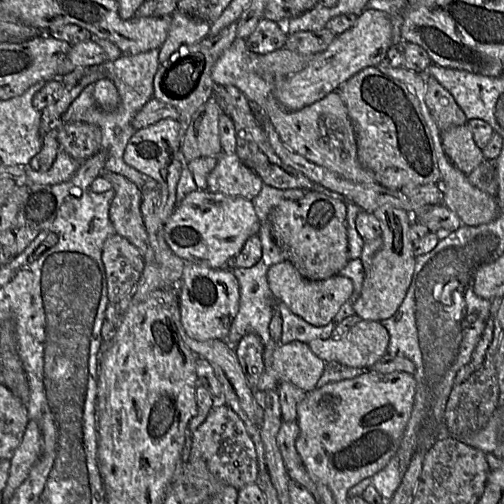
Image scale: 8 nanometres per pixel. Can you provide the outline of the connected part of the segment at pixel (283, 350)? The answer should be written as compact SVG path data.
M299 341L279 343L272 355L272 368L277 386L289 382L304 392L317 388L326 362L316 356L308 344Z

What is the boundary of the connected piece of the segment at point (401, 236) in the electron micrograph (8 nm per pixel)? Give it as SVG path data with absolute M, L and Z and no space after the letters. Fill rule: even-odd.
M388 205L378 208L373 214L379 220L383 243L365 273L360 296L354 304L354 311L362 320L382 322L397 312L412 280L416 256L409 233L413 216Z

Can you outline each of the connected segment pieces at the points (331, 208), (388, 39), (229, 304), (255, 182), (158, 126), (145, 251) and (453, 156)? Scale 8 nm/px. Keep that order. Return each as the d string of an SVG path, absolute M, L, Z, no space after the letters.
M307 192L298 200L282 199L269 214L272 236L302 277L311 281L338 275L348 262L345 220L347 203L318 192Z
M364 9L355 24L342 34L336 35L322 53L312 57L299 73L275 83L274 95L278 102L289 111L298 111L321 100L367 67L379 66L392 45L391 19L383 11Z
M185 262L178 289L181 323L187 335L197 341L225 341L239 309L239 283L229 268L212 269Z
M222 153L207 178L207 190L232 197L254 199L263 186L261 178L245 166L236 153Z
M164 119L136 130L125 148L123 158L126 164L153 178L158 183L161 192L158 216L164 224L177 207L177 184L184 166L184 162L180 157L179 121Z
M103 172L115 192L110 204L109 217L115 232L126 238L141 253L145 263L154 262L154 252L141 216L142 194L140 189L123 175Z
M467 125L441 131L441 143L449 161L466 176L485 160Z

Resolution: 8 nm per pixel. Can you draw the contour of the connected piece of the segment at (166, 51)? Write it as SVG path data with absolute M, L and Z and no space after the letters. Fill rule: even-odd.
M179 11L174 12L167 38L159 48L159 63L167 61L181 47L196 44L207 38L210 30L210 23L192 18Z

